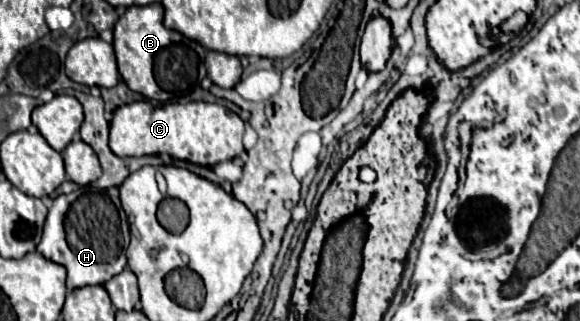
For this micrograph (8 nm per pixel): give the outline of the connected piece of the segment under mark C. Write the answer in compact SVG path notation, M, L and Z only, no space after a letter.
M135 101L115 109L109 128L109 147L119 157L141 157L167 153L175 159L213 167L239 157L243 149L245 123L239 115L218 103L204 101L166 102L156 107L149 101Z

